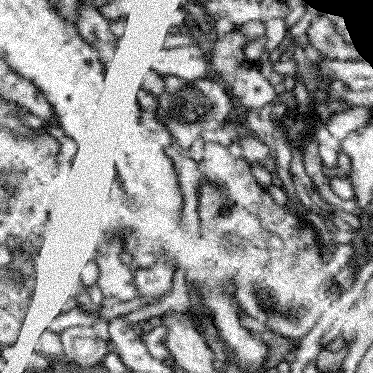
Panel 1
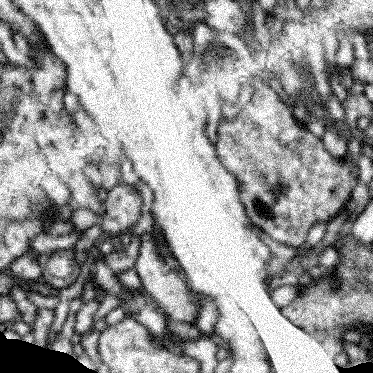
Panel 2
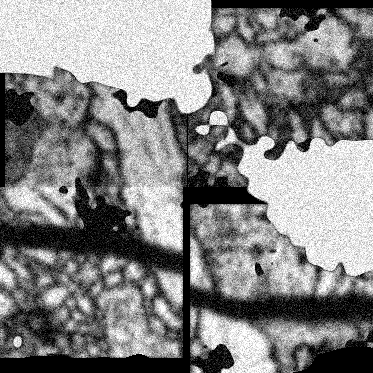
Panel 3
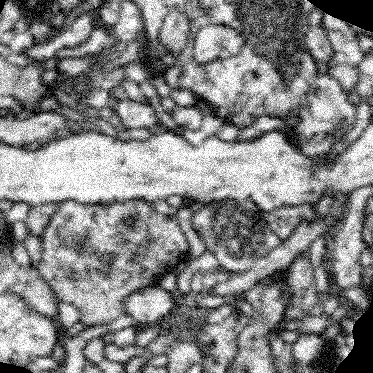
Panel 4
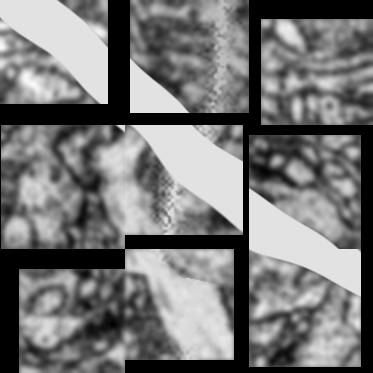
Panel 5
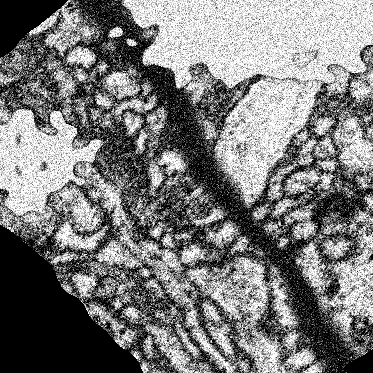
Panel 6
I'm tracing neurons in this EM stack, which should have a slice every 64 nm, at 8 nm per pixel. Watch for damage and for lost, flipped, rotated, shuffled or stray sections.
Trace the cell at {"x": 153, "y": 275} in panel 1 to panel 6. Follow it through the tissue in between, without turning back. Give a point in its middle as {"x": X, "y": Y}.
{"x": 299, "y": 182}

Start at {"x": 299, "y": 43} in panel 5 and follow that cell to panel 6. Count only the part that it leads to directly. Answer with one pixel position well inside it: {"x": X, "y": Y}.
{"x": 66, "y": 236}

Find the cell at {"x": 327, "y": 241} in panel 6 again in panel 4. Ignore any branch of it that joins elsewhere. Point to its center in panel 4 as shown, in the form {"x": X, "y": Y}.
{"x": 173, "y": 34}

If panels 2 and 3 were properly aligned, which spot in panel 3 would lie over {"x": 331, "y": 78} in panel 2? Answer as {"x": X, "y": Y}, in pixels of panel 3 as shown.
{"x": 303, "y": 126}

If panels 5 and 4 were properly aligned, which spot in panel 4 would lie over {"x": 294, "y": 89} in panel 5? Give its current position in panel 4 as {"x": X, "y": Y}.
{"x": 253, "y": 309}

